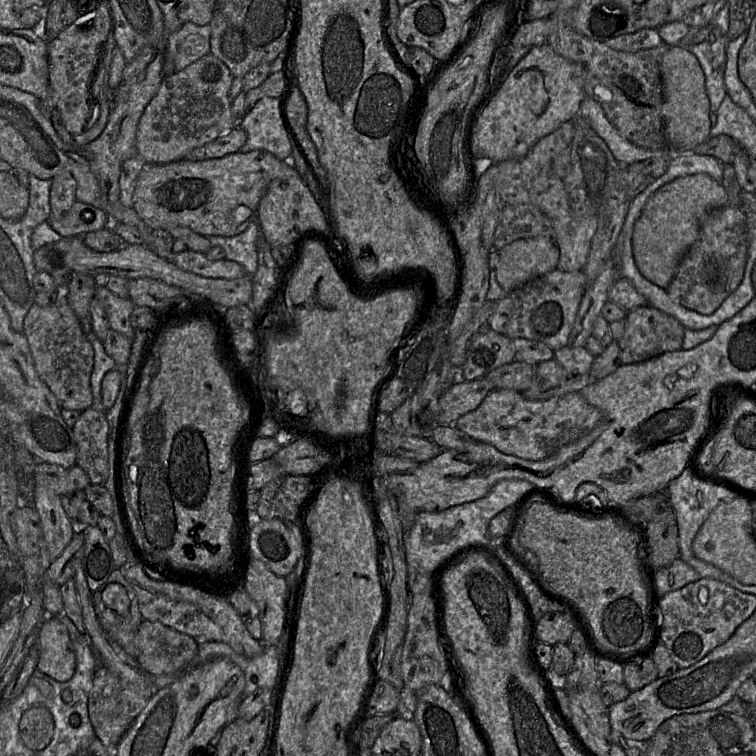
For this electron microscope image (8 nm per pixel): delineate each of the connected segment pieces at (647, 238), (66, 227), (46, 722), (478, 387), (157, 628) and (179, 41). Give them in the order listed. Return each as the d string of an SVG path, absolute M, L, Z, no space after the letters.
M705 173L677 178L658 189L646 202L633 229L633 255L640 273L667 289L683 257L697 240L707 215L728 204L723 184Z
M76 201L60 219L50 214L46 222L62 237L83 237L88 232L109 227L111 224L105 211L80 201Z
M35 706L23 713L19 722L19 737L25 747L38 752L50 744L54 729L51 712L43 706Z
M485 377L455 382L439 400L439 424L454 425L461 416L475 410L494 389L493 384Z
M143 620L135 638L135 659L151 675L165 675L185 671L195 661L199 643L182 632L158 621Z
M192 22L183 24L180 29L170 34L166 54L172 57L175 72L209 54L210 37L210 24L199 26Z

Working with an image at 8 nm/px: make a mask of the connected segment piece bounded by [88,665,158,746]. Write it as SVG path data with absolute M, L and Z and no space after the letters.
M98 665L94 673L93 687L88 696L89 717L97 738L105 745L117 746L157 691L147 685L136 685L124 680L104 665Z

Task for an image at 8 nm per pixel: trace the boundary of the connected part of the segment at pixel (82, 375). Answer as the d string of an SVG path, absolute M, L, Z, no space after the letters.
M61 293L51 306L41 307L34 303L24 318L23 334L27 338L38 376L54 394L60 407L80 412L90 408L93 403L90 378L94 365L94 349L88 334L70 307L65 293Z

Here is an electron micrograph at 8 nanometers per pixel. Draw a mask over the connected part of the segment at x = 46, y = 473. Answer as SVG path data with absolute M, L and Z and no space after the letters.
M38 462L34 469L36 486L45 486L55 494L84 490L91 484L87 473L78 465L64 468L57 464Z

